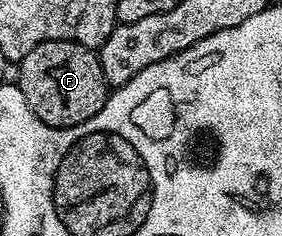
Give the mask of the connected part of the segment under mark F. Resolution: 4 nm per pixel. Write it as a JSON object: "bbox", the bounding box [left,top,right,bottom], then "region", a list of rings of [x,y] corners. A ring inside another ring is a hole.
{"bbox":[17,41,109,129],"region":[[[46,41],[25,59],[18,62],[19,78],[17,84],[23,92],[25,103],[45,123],[54,129],[68,129],[93,119],[97,111],[107,101],[109,86],[101,71],[101,63],[96,50],[87,49],[75,41]]]}

